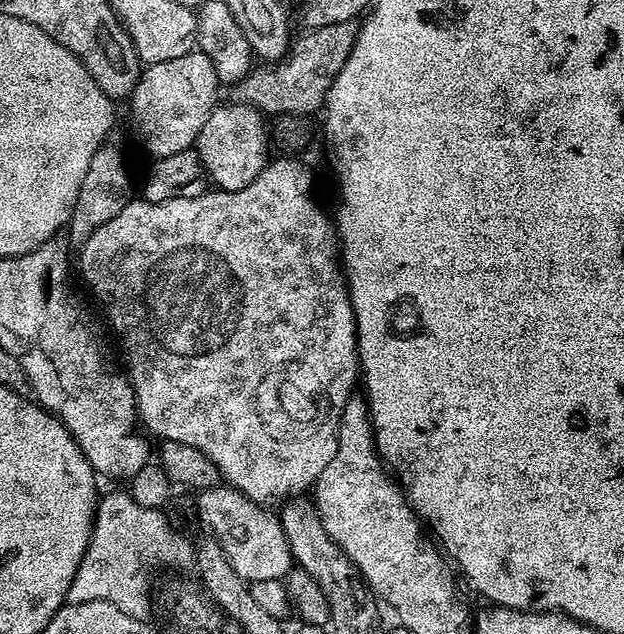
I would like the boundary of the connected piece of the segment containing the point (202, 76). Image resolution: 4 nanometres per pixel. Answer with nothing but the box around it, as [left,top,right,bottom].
[128,50,212,159]

